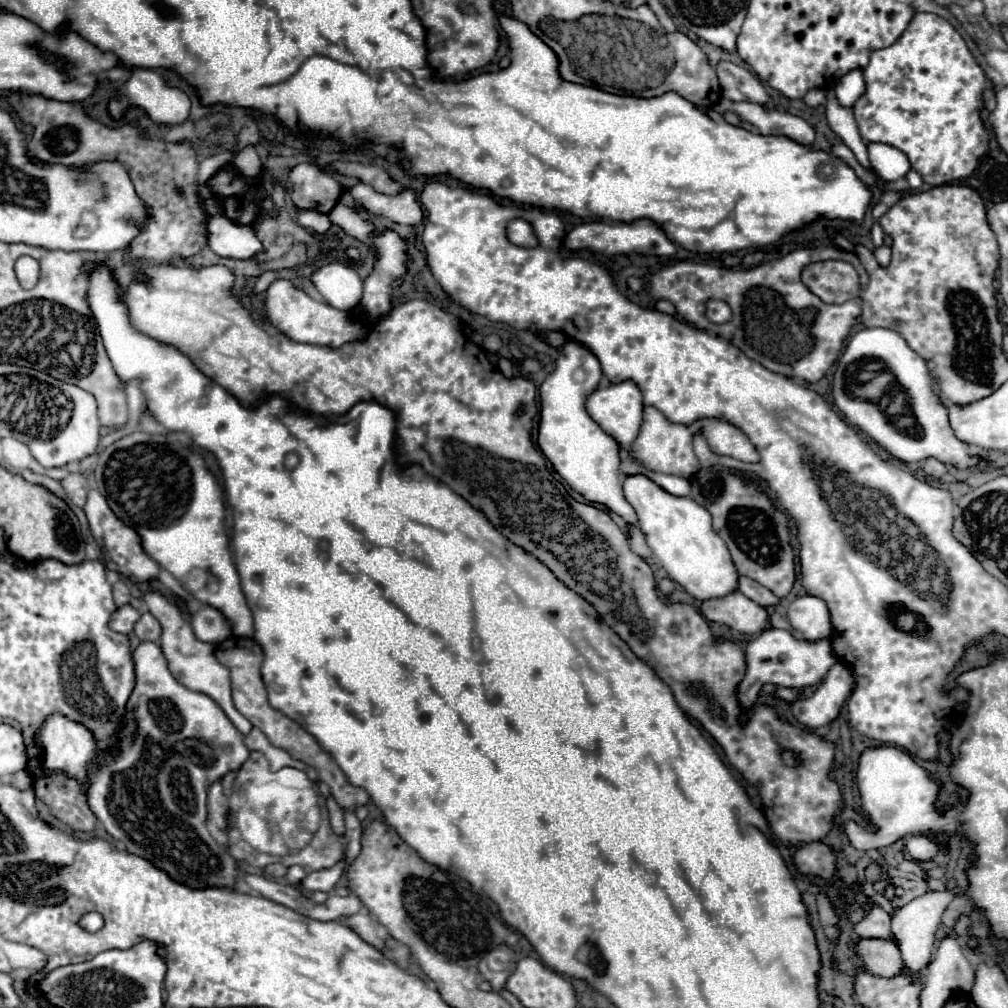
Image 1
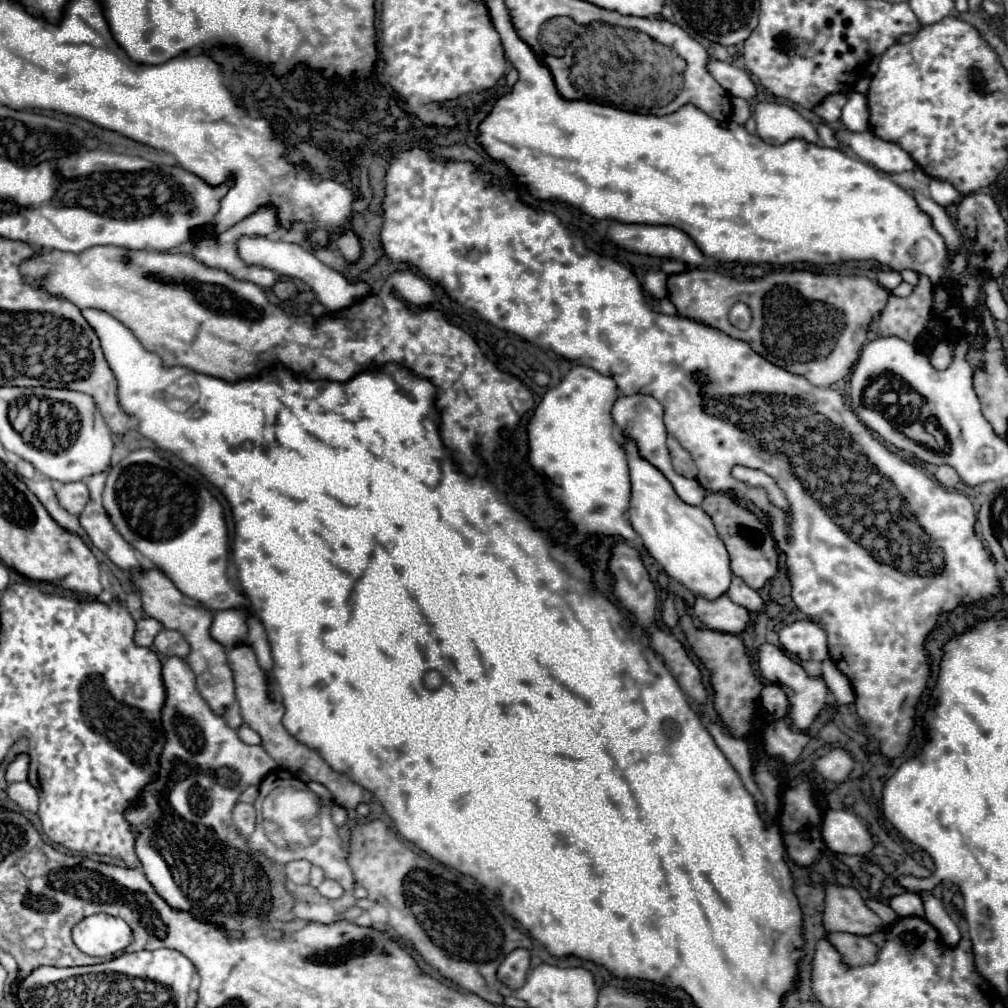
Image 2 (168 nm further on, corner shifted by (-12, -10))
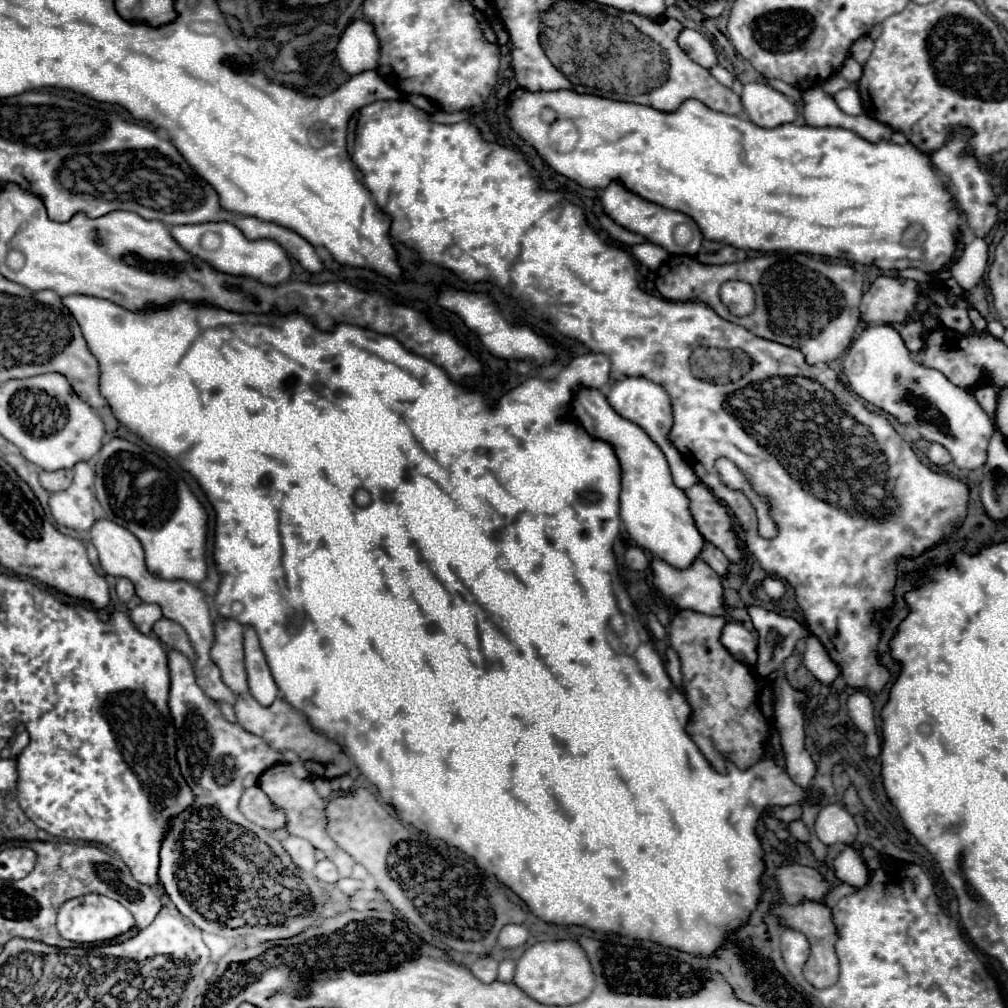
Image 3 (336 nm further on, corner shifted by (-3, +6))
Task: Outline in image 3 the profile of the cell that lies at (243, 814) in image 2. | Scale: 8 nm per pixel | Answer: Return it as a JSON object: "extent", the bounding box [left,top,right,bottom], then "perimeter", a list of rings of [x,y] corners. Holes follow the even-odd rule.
{"extent":[241,786,287,830],"perimeter":[[[251,786],[243,792],[241,798],[241,812],[257,826],[267,828],[267,830],[281,830],[287,826],[287,818],[285,812],[281,808],[277,808],[269,796],[259,788],[259,786]]]}

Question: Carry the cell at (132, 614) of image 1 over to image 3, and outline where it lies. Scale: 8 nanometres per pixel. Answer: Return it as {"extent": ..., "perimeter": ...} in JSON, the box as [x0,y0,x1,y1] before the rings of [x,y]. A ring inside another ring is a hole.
{"extent":[129,604,163,634],"perimeter":[[[139,604],[129,612],[129,616],[141,634],[151,634],[153,624],[163,618],[161,608],[157,604]]]}

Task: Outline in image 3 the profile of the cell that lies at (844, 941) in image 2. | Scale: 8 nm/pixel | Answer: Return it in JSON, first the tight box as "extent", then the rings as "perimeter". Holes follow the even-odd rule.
{"extent":[771,900,837,988],"perimeter":[[[801,900],[799,904],[787,904],[787,902],[775,902],[771,906],[771,912],[781,920],[785,928],[793,928],[801,934],[807,936],[811,944],[811,956],[803,968],[805,980],[815,986],[815,988],[829,988],[837,982],[837,956],[835,956],[835,940],[837,940],[837,930],[831,922],[831,910],[819,902],[811,900]]]}

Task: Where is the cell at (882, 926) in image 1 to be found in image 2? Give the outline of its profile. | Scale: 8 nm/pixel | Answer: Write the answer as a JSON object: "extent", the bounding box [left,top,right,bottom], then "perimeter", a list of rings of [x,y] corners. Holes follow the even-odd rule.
{"extent":[824,886,886,936],"perimeter":[[[828,886],[826,888],[826,910],[824,910],[824,926],[830,932],[848,932],[854,936],[872,936],[874,932],[884,932],[886,926],[876,912],[872,912],[860,892],[856,888]]]}

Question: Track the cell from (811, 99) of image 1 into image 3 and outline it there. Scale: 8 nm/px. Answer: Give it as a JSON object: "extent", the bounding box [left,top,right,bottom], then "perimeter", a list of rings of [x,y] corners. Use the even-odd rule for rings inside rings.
{"extent":[821,74,857,96],"perimeter":[[[835,74],[835,76],[831,76],[821,88],[829,94],[829,96],[833,96],[835,92],[839,92],[839,90],[843,90],[843,88],[853,88],[853,86],[857,86],[857,82],[853,82],[853,84],[849,84],[843,76],[839,76],[839,74]]]}

